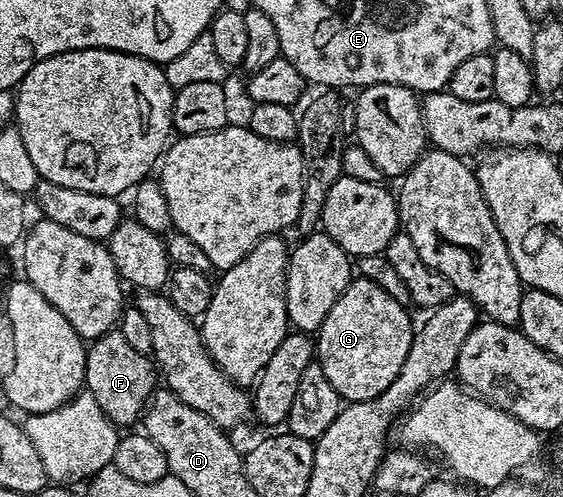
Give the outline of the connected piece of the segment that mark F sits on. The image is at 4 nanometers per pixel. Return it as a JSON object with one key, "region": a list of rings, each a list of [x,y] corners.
{"region":[[[114,330],[92,341],[85,353],[84,387],[94,396],[106,418],[116,426],[138,423],[150,396],[155,391],[153,384],[155,364],[144,352],[131,350],[127,338],[120,330]]]}

